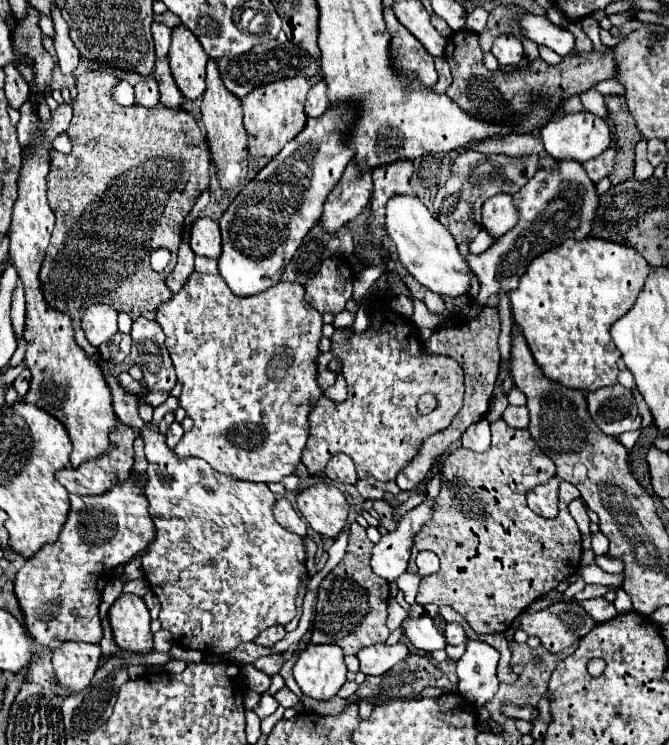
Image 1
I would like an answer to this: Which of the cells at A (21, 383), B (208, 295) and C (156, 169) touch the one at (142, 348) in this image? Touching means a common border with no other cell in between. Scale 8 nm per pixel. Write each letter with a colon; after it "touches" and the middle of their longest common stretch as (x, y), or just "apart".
A: apart
B: touches (166, 349)
C: touches (145, 317)

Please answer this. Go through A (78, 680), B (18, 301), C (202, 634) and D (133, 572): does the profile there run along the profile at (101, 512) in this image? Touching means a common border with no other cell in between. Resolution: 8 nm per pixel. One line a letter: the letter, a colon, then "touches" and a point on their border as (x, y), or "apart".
A: touches (75, 641)
B: apart
C: touches (150, 516)
D: touches (131, 559)

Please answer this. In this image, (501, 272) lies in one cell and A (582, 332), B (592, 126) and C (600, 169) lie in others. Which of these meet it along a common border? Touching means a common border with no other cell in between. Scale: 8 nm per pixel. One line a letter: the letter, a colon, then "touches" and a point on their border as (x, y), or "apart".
A: touches (545, 252)
B: touches (571, 159)
C: touches (588, 175)

